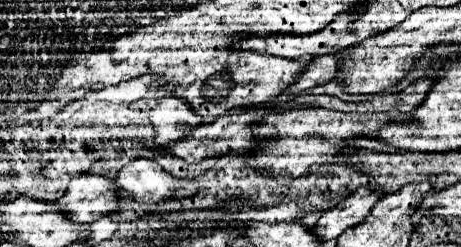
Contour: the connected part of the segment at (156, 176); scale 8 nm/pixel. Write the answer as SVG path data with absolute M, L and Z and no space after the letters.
M131 159L115 177L115 185L137 203L155 203L169 197L195 195L195 181L179 181L153 159Z

